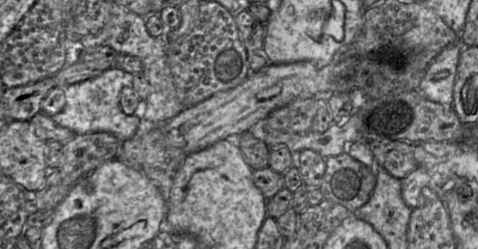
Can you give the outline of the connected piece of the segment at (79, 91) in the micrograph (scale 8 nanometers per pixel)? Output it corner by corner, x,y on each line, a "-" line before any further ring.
112,67
95,78
68,85
64,88
66,98
64,108
50,117
75,134
107,132
116,136
120,142
130,139
141,125
141,114
126,115
122,111
120,93
126,84
128,84
127,73
118,67

